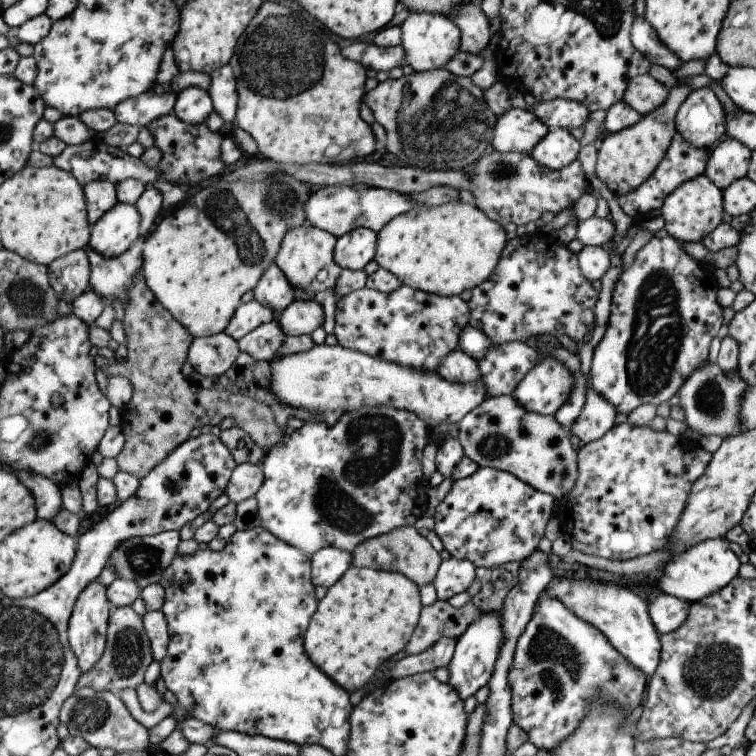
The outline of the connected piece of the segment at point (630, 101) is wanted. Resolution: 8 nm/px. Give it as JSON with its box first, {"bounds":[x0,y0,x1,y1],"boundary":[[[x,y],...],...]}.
{"bounds":[622,73,668,116],"boundary":[[[648,73],[637,75],[628,82],[622,100],[643,116],[665,102],[668,90]]]}

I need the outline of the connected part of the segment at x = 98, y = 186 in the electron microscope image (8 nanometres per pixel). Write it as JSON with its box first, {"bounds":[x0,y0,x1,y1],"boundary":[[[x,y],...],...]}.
{"bounds":[82,181,116,225],"boundary":[[[91,181],[82,186],[85,201],[86,219],[92,225],[100,216],[103,216],[115,203],[116,185],[109,181]]]}

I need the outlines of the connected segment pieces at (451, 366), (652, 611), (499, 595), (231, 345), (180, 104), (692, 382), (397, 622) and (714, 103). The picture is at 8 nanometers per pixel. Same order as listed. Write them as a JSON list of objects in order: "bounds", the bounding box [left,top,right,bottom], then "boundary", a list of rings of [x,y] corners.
[{"bounds":[436,348,480,383],"boundary":[[[458,348],[448,352],[441,359],[436,373],[447,382],[452,383],[472,383],[480,378],[476,360]]]},{"bounds":[648,592,691,635],"boundary":[[[654,592],[648,602],[648,615],[659,635],[677,630],[688,617],[691,604],[674,596]]]},{"bounds":[470,562,520,618],"boundary":[[[518,562],[507,563],[494,567],[475,567],[474,576],[482,580],[479,592],[470,598],[470,601],[477,607],[478,610],[476,618],[483,613],[494,613],[495,611],[501,610],[505,595],[509,592],[509,590],[511,590],[512,586],[515,586],[515,583],[517,582],[519,567],[520,564]]]},{"bounds":[186,332,240,377],"boundary":[[[221,332],[208,337],[197,337],[189,345],[186,361],[192,370],[204,377],[223,374],[240,353],[236,340]]]},{"bounds":[172,86,213,124],"boundary":[[[188,86],[175,94],[172,111],[179,120],[187,124],[199,124],[205,122],[213,111],[212,100],[206,90]]]},{"bounds":[679,362,747,437],"boundary":[[[705,362],[697,367],[679,387],[679,406],[684,412],[687,427],[701,432],[703,436],[716,434],[728,437],[740,431],[740,396],[747,386],[737,370],[725,373],[716,363]]]},{"bounds":[303,564,421,694],"boundary":[[[351,564],[318,600],[303,633],[306,658],[350,694],[367,685],[381,664],[405,648],[421,609],[418,586],[403,574]]]},{"bounds":[676,87,727,147],"boundary":[[[710,87],[693,89],[677,109],[676,135],[696,147],[713,147],[726,132],[727,114]]]}]

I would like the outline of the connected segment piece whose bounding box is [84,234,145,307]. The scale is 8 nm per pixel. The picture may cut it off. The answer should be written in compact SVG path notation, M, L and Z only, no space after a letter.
M140 234L124 253L111 258L102 257L87 246L84 251L90 268L89 290L108 302L116 298L125 307L126 290L142 267L144 240Z

